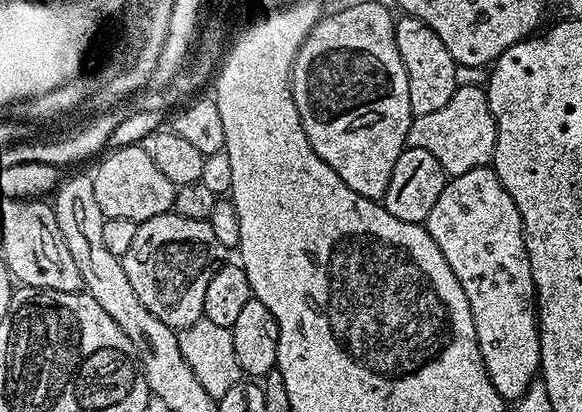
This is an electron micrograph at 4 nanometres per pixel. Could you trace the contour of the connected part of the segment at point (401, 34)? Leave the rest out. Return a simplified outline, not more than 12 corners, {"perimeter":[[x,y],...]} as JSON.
{"perimeter":[[400,16],[395,42],[409,107],[429,115],[453,99],[456,64],[437,31]]}

